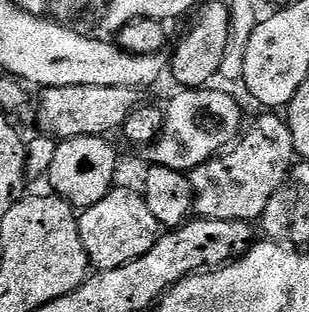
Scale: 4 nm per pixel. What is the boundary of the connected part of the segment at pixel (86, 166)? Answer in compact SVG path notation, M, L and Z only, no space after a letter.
M78 137L59 141L53 167L49 167L45 178L46 184L51 184L50 192L69 202L76 211L93 207L93 203L101 203L101 199L105 199L116 184L115 172L119 169L119 153L109 142L107 137Z

